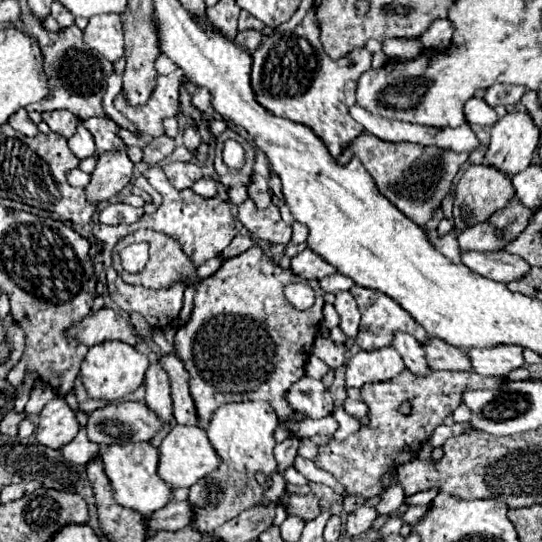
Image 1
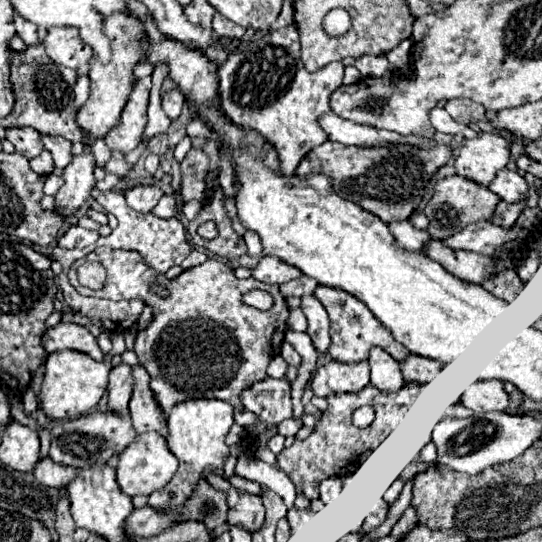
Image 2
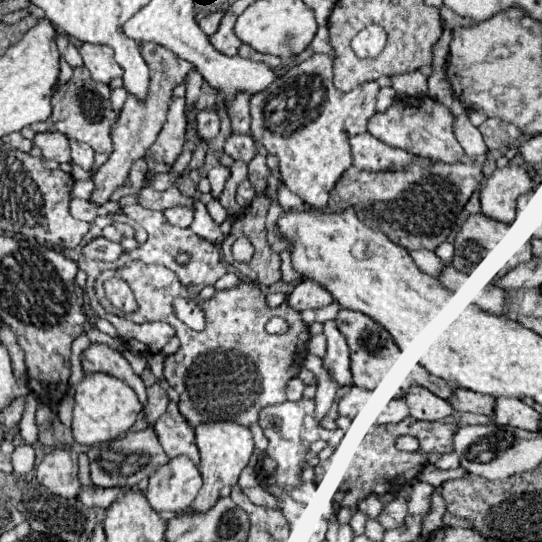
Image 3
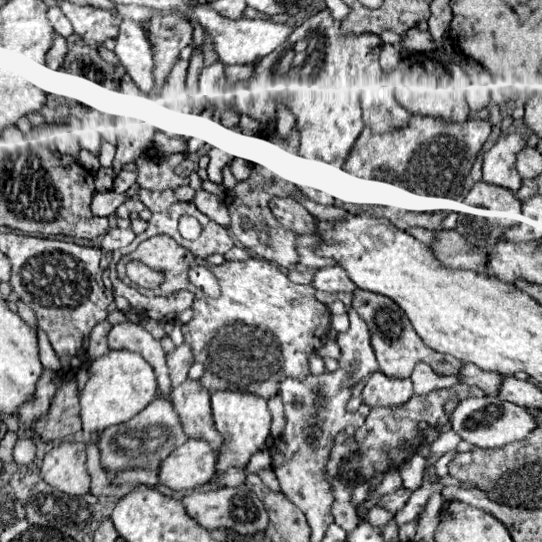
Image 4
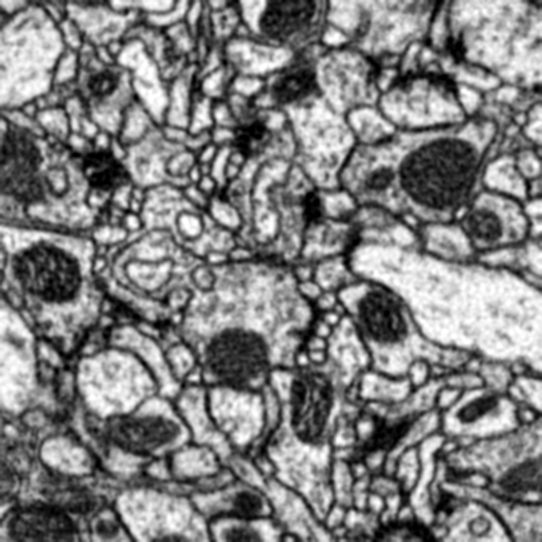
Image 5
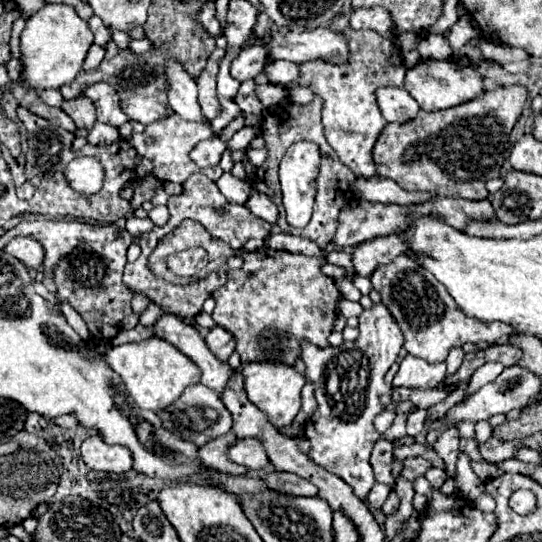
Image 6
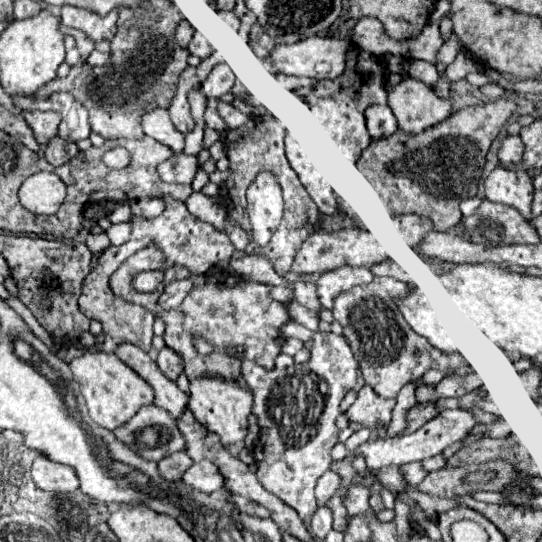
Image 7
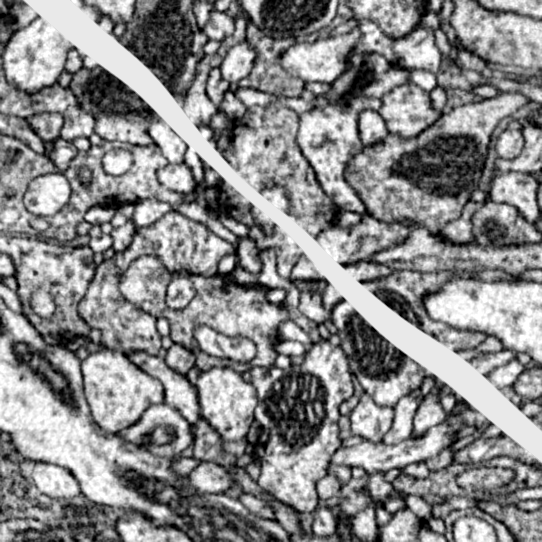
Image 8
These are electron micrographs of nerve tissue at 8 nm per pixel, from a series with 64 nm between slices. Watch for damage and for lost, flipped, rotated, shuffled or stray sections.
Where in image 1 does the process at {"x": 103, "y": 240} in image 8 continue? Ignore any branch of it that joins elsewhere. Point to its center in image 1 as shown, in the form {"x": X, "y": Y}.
{"x": 116, "y": 214}

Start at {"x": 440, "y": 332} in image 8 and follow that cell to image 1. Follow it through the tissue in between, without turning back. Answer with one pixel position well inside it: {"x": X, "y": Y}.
{"x": 383, "y": 317}

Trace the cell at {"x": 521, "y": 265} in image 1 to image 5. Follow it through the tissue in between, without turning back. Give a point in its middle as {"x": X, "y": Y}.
{"x": 448, "y": 241}

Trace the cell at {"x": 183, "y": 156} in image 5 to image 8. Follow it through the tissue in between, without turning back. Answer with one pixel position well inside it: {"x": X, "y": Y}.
{"x": 177, "y": 177}

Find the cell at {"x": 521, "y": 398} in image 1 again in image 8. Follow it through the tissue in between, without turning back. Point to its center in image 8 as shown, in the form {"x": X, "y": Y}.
{"x": 372, "y": 457}

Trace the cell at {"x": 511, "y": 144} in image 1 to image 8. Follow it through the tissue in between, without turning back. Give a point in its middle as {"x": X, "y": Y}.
{"x": 518, "y": 190}

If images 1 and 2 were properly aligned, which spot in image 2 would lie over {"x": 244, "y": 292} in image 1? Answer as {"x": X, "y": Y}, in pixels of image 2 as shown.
{"x": 206, "y": 298}

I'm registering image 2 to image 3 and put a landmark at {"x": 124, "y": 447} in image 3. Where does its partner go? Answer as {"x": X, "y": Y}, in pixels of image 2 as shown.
{"x": 91, "y": 427}

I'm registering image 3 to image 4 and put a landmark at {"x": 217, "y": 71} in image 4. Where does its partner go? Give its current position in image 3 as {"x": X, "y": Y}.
{"x": 215, "y": 109}

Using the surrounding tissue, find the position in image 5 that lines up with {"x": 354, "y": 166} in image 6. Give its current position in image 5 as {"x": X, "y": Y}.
{"x": 325, "y": 185}

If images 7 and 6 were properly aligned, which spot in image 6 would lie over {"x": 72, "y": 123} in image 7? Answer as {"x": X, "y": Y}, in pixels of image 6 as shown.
{"x": 109, "y": 107}

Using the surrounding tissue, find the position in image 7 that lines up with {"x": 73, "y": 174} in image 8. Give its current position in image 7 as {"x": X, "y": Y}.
{"x": 68, "y": 174}

